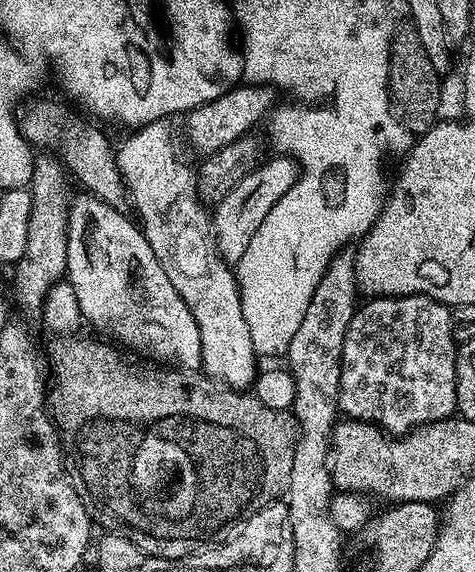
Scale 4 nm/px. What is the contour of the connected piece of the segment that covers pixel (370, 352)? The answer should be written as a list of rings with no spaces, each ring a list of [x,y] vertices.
[[[379,296],[366,299],[356,309],[351,318],[350,325],[347,326],[346,338],[343,339],[341,373],[339,374],[339,398],[337,407],[348,419],[368,420],[371,424],[376,424],[382,432],[387,432],[391,436],[406,436],[414,428],[421,428],[431,422],[448,420],[450,416],[457,412],[457,395],[455,386],[457,385],[457,375],[455,374],[455,362],[459,351],[458,341],[453,339],[453,313],[450,305],[440,304],[430,296]]]

